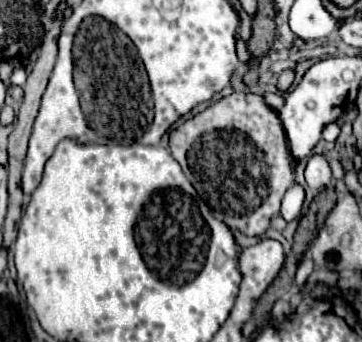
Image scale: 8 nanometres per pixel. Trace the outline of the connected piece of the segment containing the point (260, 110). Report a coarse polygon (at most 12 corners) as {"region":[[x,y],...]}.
{"region":[[233,92],[169,152],[217,220],[263,236],[295,182],[279,114]]}

